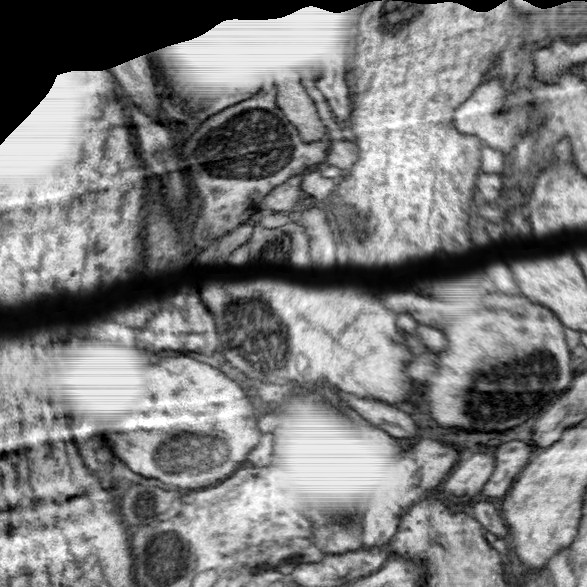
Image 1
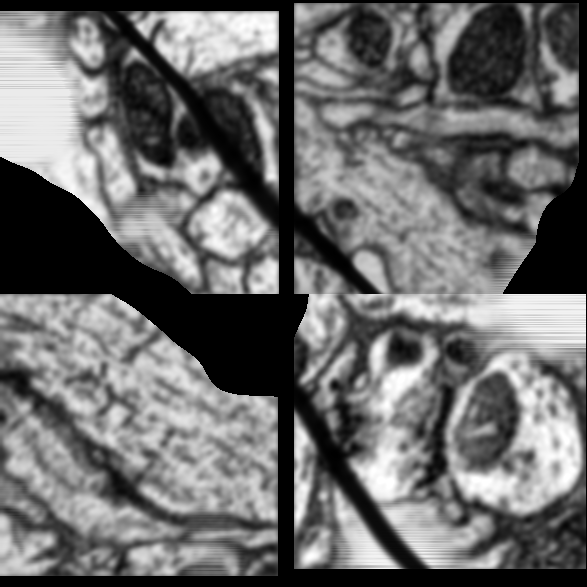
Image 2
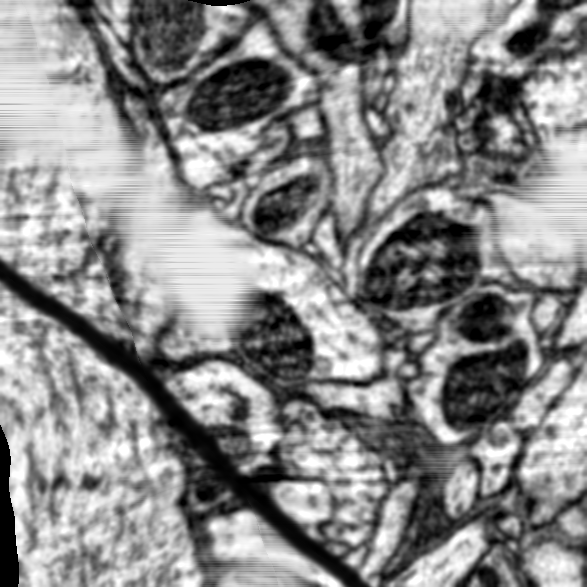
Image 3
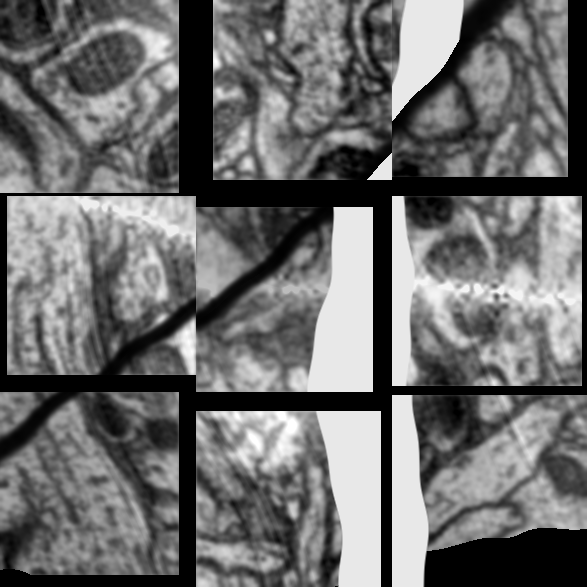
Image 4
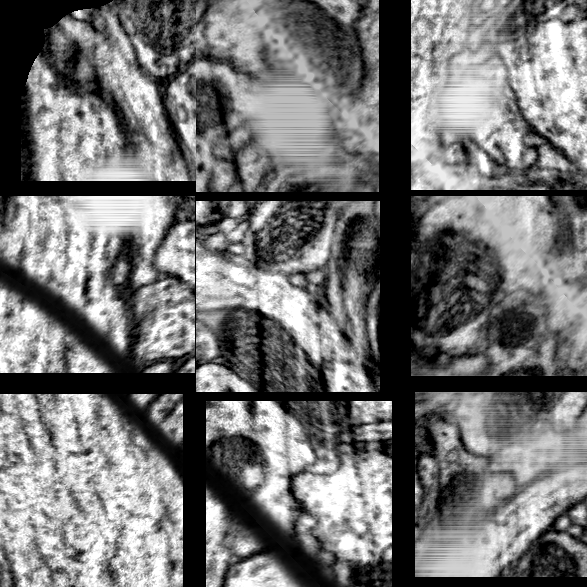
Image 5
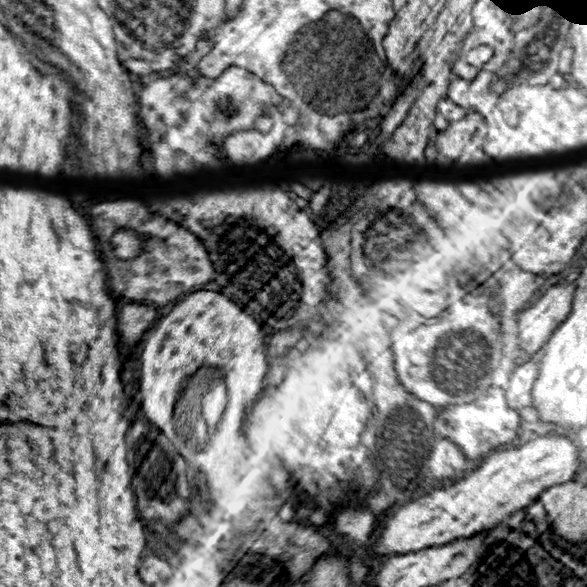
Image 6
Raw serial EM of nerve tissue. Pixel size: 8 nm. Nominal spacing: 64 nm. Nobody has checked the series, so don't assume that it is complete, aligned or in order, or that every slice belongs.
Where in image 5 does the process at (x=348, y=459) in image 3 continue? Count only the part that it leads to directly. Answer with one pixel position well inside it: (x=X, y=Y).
(x=367, y=511)

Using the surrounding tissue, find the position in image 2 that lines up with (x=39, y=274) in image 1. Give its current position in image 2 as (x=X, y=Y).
(x=187, y=418)

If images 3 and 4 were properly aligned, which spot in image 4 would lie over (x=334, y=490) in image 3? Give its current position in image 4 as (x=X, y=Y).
(x=258, y=427)

